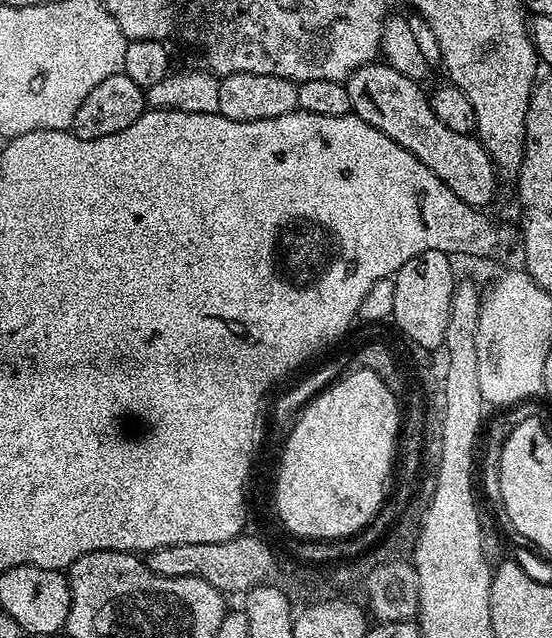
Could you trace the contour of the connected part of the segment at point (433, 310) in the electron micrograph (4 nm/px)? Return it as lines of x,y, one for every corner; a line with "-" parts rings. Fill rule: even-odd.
429,250
420,252
420,256
412,256
408,264
404,264
394,275
396,300
392,303
394,313
392,322
410,342
415,342
422,352
429,352
443,345
448,332
448,316
452,308
452,292
456,275
451,255

